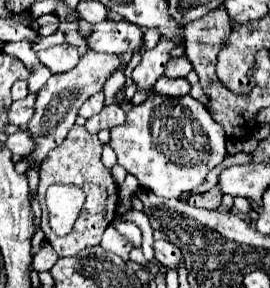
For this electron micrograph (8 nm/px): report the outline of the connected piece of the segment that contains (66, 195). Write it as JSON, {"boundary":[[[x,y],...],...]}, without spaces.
{"boundary":[[[54,184],[46,192],[46,206],[50,212],[50,228],[64,236],[72,230],[74,220],[80,214],[80,208],[84,204],[84,194],[76,186],[68,184]]]}

